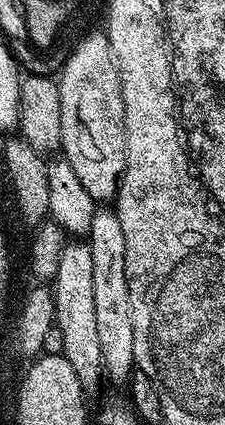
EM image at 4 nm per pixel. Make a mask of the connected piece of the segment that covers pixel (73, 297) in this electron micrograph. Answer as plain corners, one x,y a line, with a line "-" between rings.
70,240
60,256
60,269
52,280
54,292
54,320
60,328
64,340
62,354
72,364
76,377
80,380
82,391
94,396
98,385
104,382
100,339
96,329
96,308
94,306
94,286
92,285
92,252
89,241

